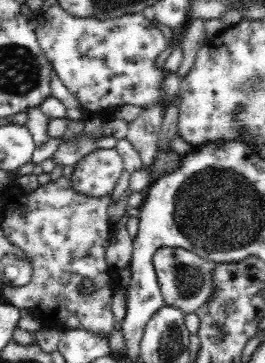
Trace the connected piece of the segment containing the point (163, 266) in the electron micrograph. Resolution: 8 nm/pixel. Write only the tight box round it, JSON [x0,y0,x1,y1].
[153,246,217,313]

